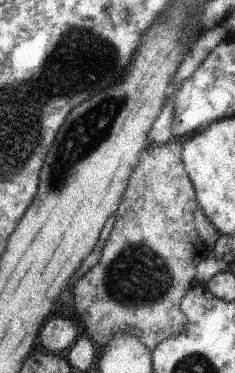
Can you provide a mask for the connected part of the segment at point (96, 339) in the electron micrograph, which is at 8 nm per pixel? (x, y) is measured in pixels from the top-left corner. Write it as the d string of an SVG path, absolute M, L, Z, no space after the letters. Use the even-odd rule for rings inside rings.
M171 140L163 145L152 145L143 152L143 155L140 157L140 162L135 168L135 172L128 183L127 191L124 193L123 202L116 212L117 220L115 221L110 232L110 237L101 252L98 263L95 264L92 269L89 269L84 275L81 275L72 286L72 297L70 298L72 310L77 313L78 319L83 318L82 322L85 325L85 332L87 332L88 338L94 342L95 346L97 346L97 349L106 347L107 343L110 342L116 333L131 331L130 333L145 343L147 348L150 348L152 352L152 350L155 350L155 347L165 339L177 337L188 324L188 318L182 311L182 300L185 298L187 291L189 291L195 283L197 265L201 262L201 259L207 257L209 250L203 242L203 239L199 236L194 223L195 211L201 208L201 206L199 204L197 192L194 188L194 183L190 180L190 175L186 172L186 167L182 161L182 148L182 140Z

